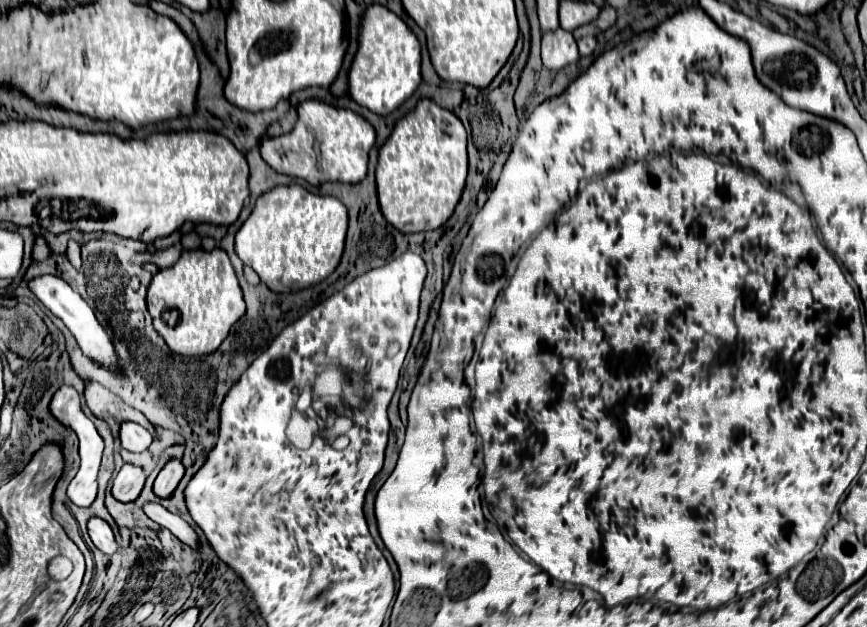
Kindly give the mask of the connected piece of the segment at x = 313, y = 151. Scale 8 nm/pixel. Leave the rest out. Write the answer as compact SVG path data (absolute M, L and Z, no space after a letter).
M308 99L298 105L298 123L294 125L294 129L286 135L280 135L274 139L270 139L270 137L262 139L260 155L274 171L290 175L290 177L306 179L312 185L320 185L324 181L360 183L366 177L368 155L370 155L370 149L374 147L374 143L376 143L376 131L364 117L360 117L358 113L354 113L350 109L338 109L338 107L326 105L318 99Z

